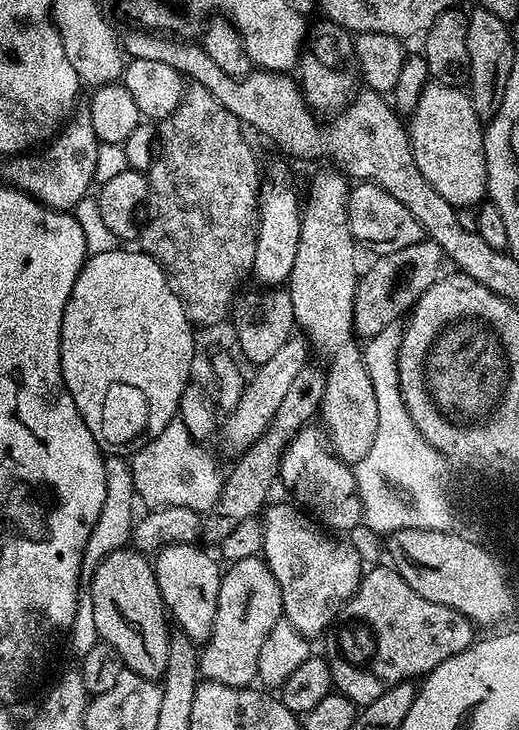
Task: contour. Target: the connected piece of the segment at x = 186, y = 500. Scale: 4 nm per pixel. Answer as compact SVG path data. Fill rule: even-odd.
M179 418L170 421L166 430L162 430L162 434L158 434L158 438L146 442L146 446L142 446L142 450L133 452L130 457L134 490L137 497L143 503L145 500L148 503L147 507L152 510L169 508L170 506L186 506L201 514L211 513L219 501L225 477L222 472L220 474L220 468L216 465L215 458L210 453L203 452L200 448L203 447L192 439L191 434L187 432L186 426Z

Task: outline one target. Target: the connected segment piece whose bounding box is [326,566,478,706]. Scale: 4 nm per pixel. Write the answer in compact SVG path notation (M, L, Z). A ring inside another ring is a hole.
M369 567L361 576L356 592L345 601L334 627L326 636L326 659L335 691L350 698L357 706L374 702L374 698L386 694L386 690L398 686L403 680L423 678L442 662L446 662L446 658L462 654L462 650L466 650L477 639L478 633L475 631L477 629L472 621L458 614L458 610L450 610L450 606L438 606L438 602L430 602L422 598L422 594L410 590L410 586L395 568Z

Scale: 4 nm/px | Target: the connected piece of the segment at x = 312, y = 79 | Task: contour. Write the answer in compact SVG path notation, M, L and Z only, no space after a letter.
M320 18L315 23L309 27L300 54L298 83L309 108L317 114L325 112L328 118L332 118L352 103L358 91L356 54L352 50L354 36L347 28L339 28L333 20Z

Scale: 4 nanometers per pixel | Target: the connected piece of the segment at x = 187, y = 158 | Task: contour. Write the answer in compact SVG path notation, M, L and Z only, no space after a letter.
M192 86L187 89L184 93L184 100L179 106L174 110L174 114L170 114L167 118L162 121L158 128L158 144L162 149L162 156L164 152L164 160L166 163L172 167L172 180L176 185L173 186L172 192L168 192L164 196L164 200L160 200L156 204L156 213L152 216L152 221L149 222L148 225L143 225L142 231L138 236L138 244L143 251L147 252L149 256L153 256L157 262L160 263L160 267L164 269L164 273L168 275L168 284L172 287L176 292L176 297L184 303L184 309L186 310L186 314L188 315L188 319L192 321L193 325L200 326L200 324L216 324L219 320L227 321L230 316L230 309L238 295L238 289L236 287L240 284L240 279L245 275L246 277L251 273L252 263L254 262L254 250L256 249L256 235L258 234L258 226L260 225L260 206L258 203L258 197L260 195L260 185L262 183L262 168L260 172L260 168L256 165L256 156L252 153L252 148L248 145L248 140L244 137L245 129L242 127L240 123L240 119L236 117L234 114L230 114L230 110L226 110L226 106L222 106L222 102L218 102L218 98L214 98L214 94L210 94L210 90L206 90L205 88L199 86Z

